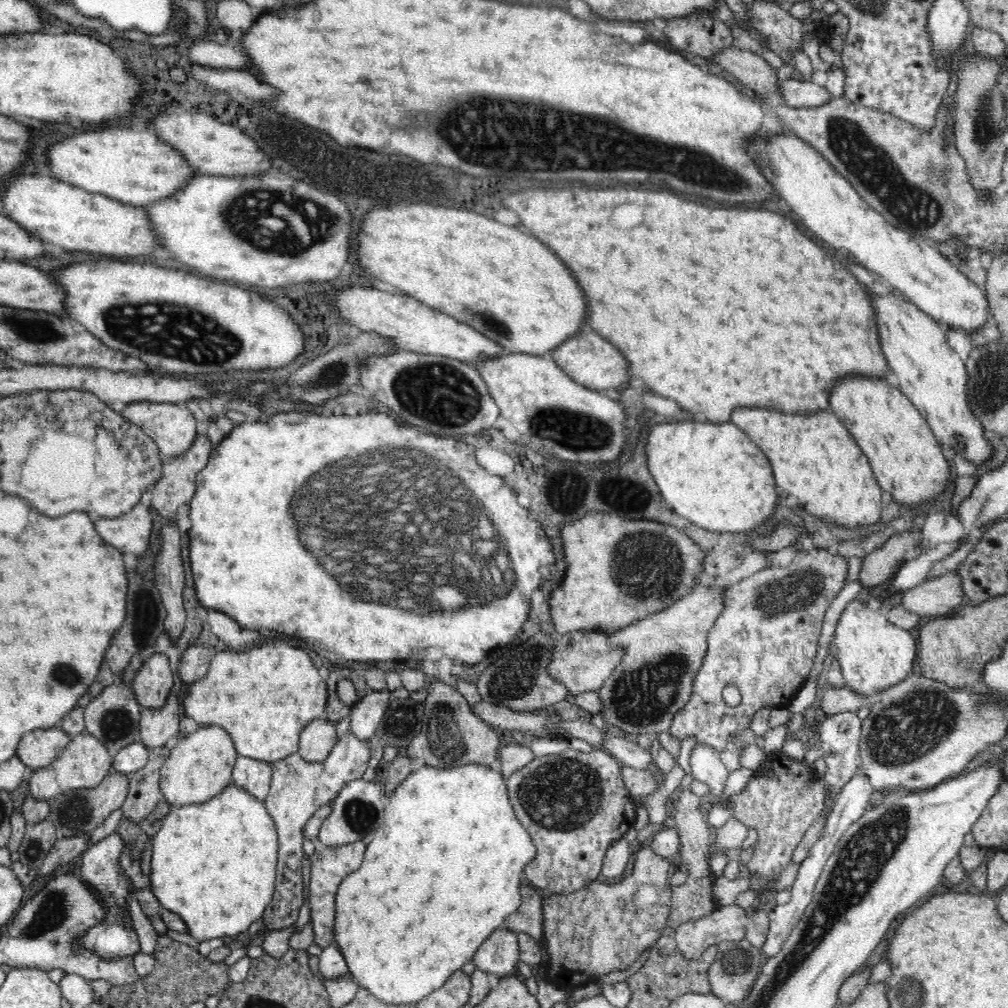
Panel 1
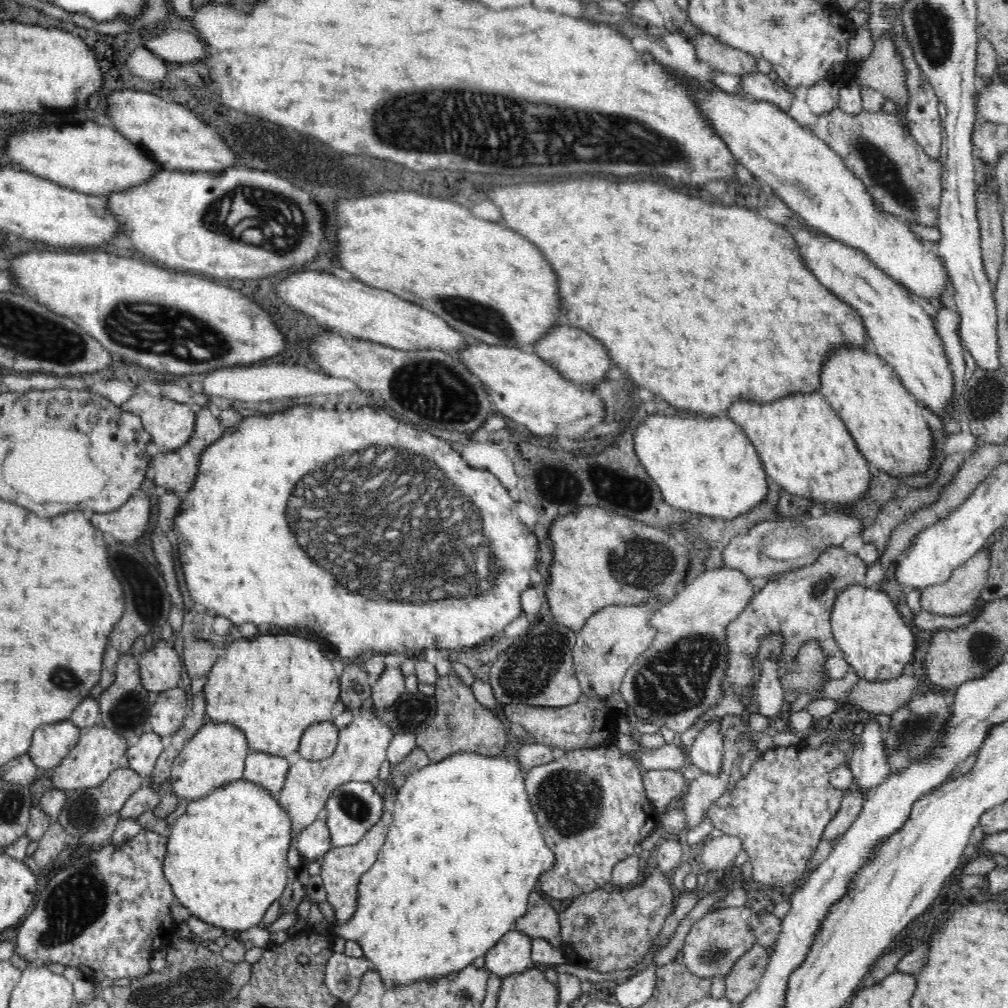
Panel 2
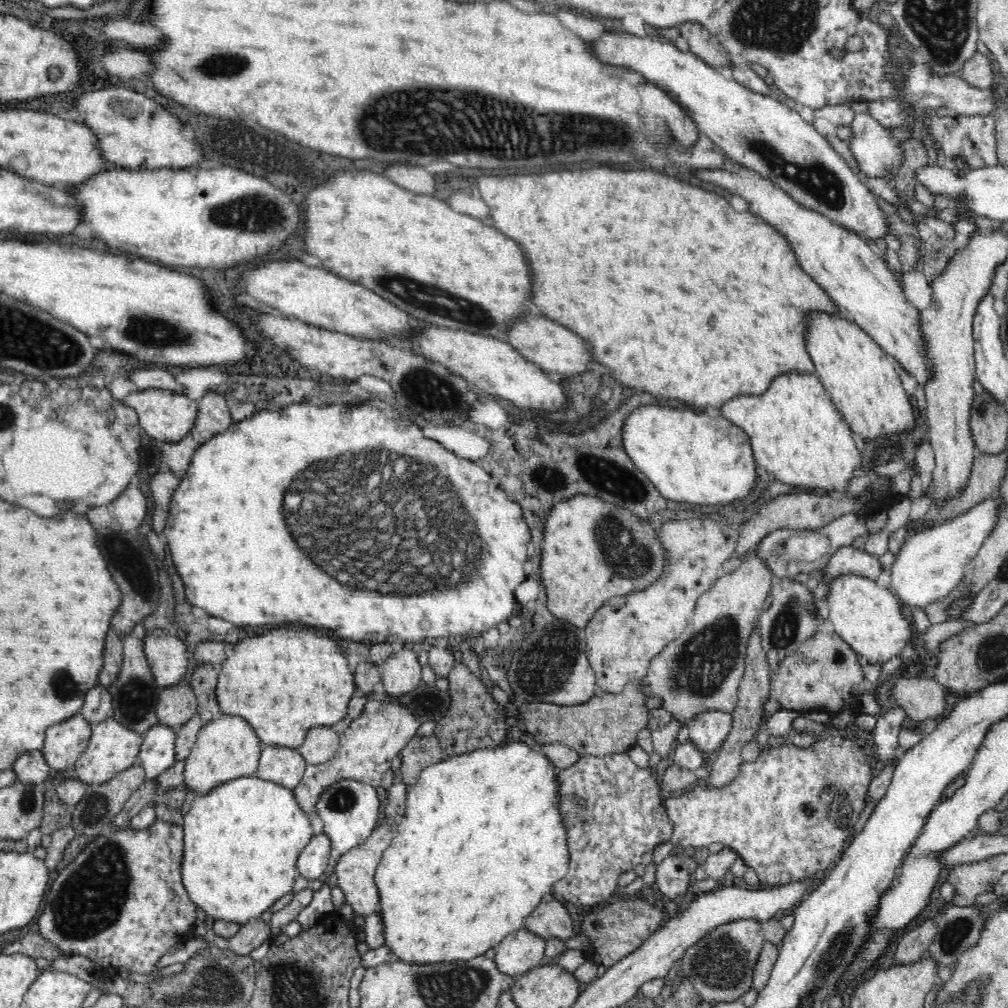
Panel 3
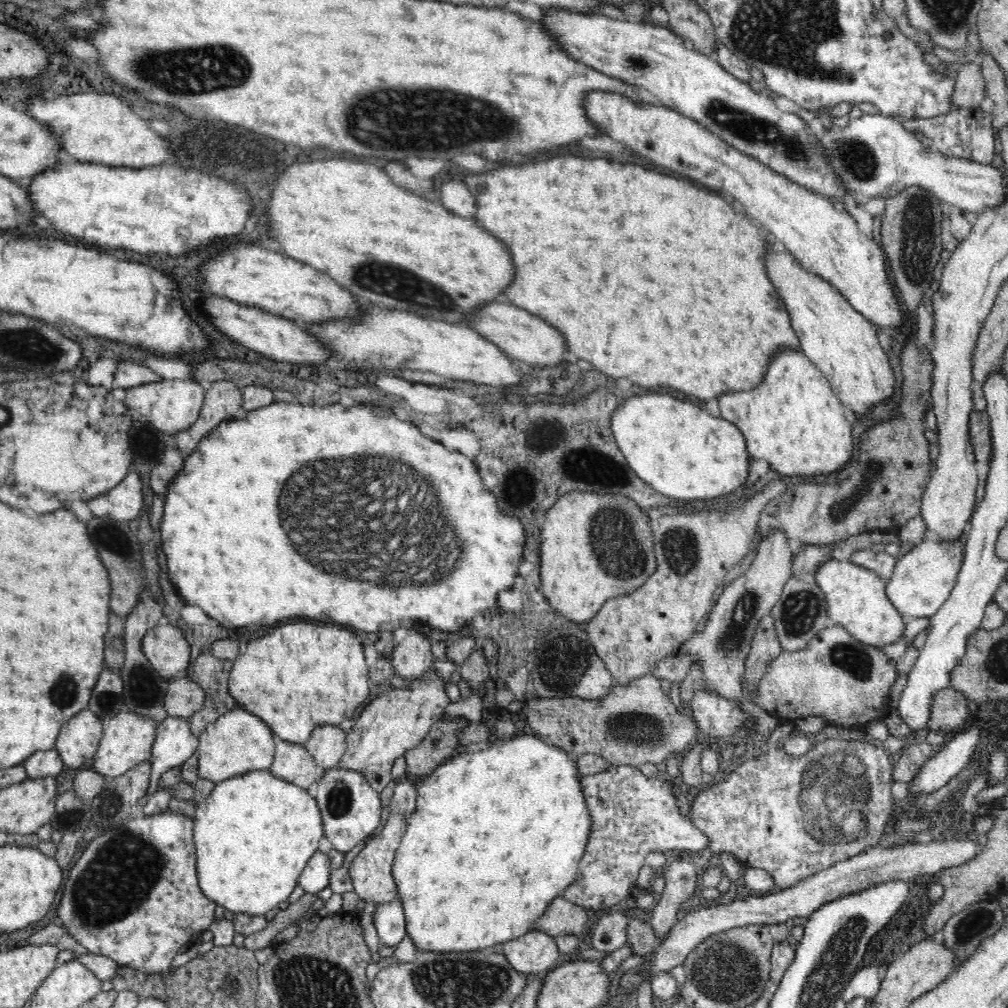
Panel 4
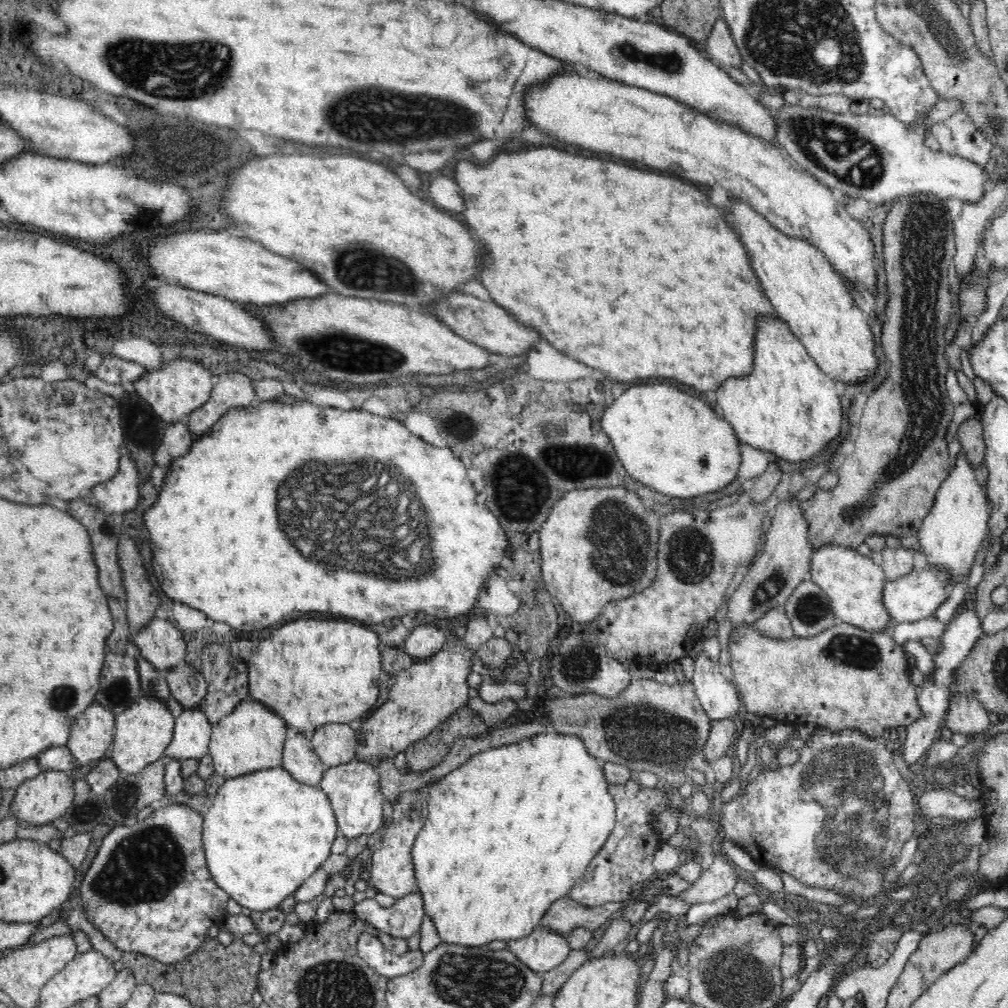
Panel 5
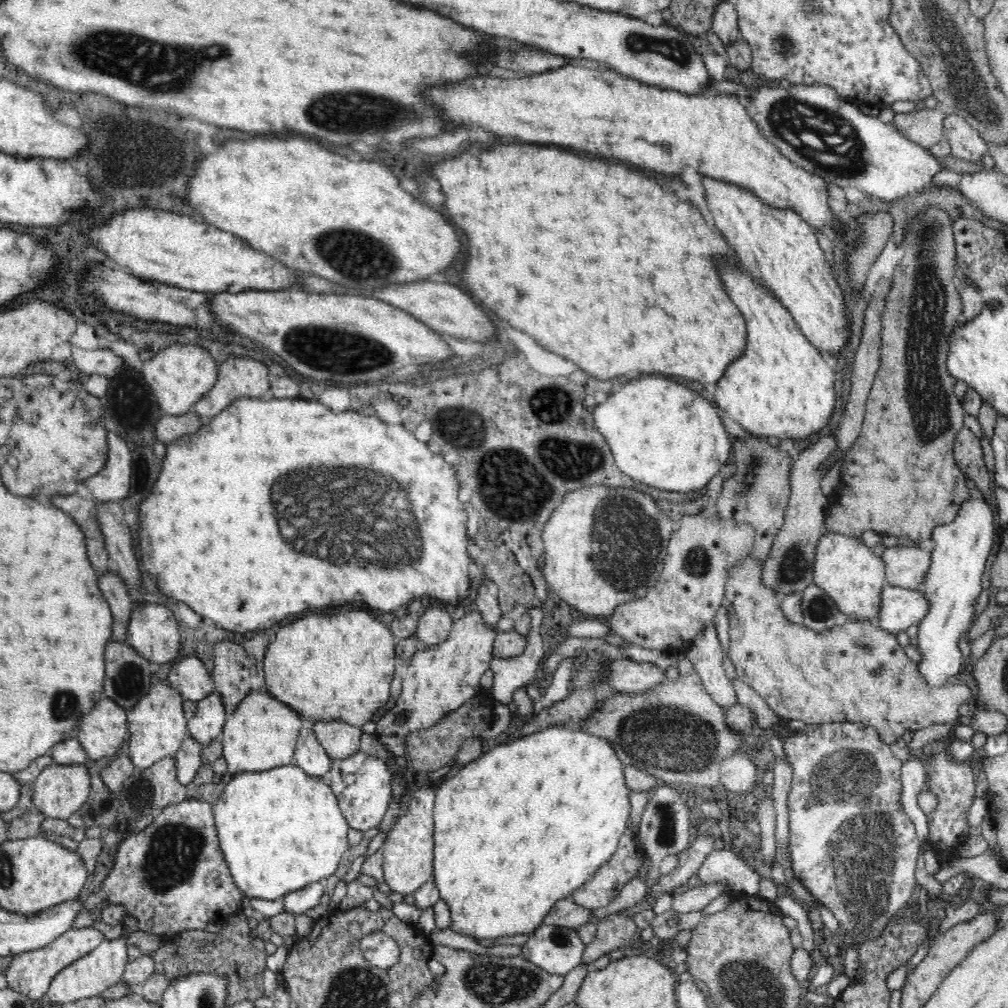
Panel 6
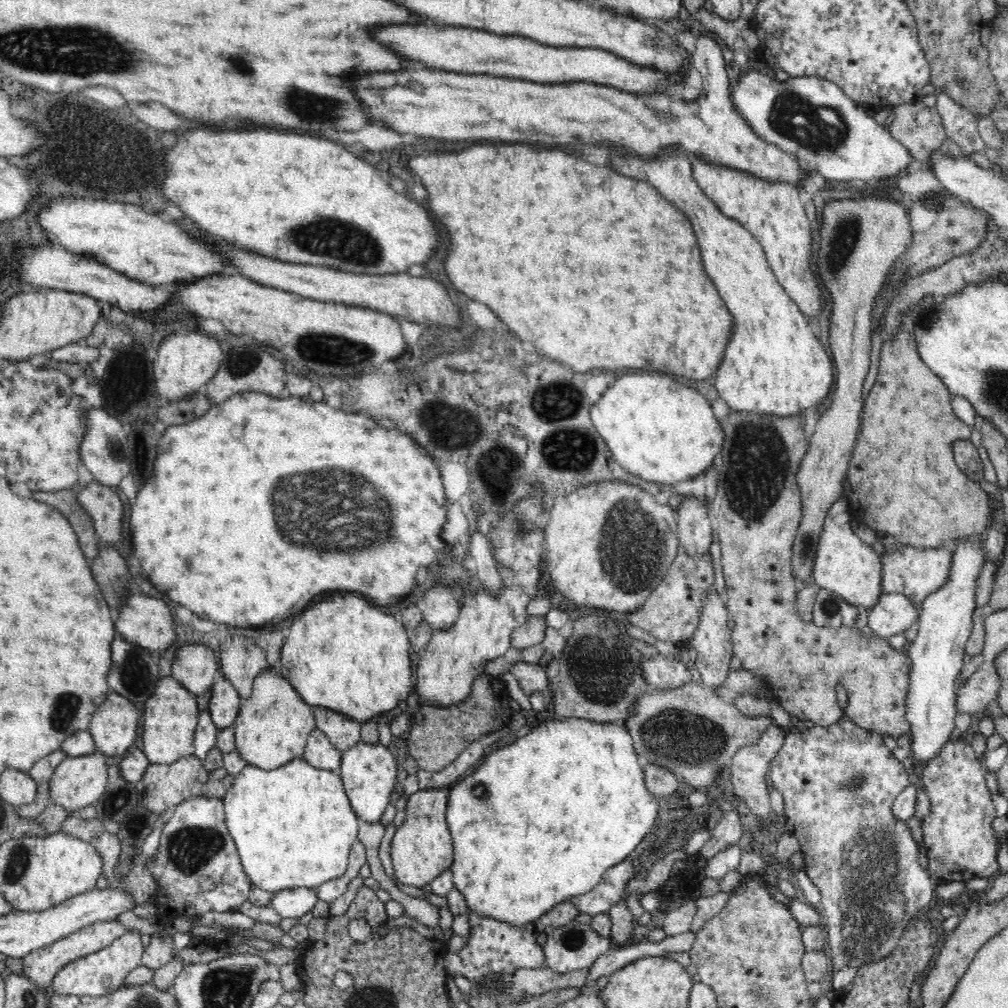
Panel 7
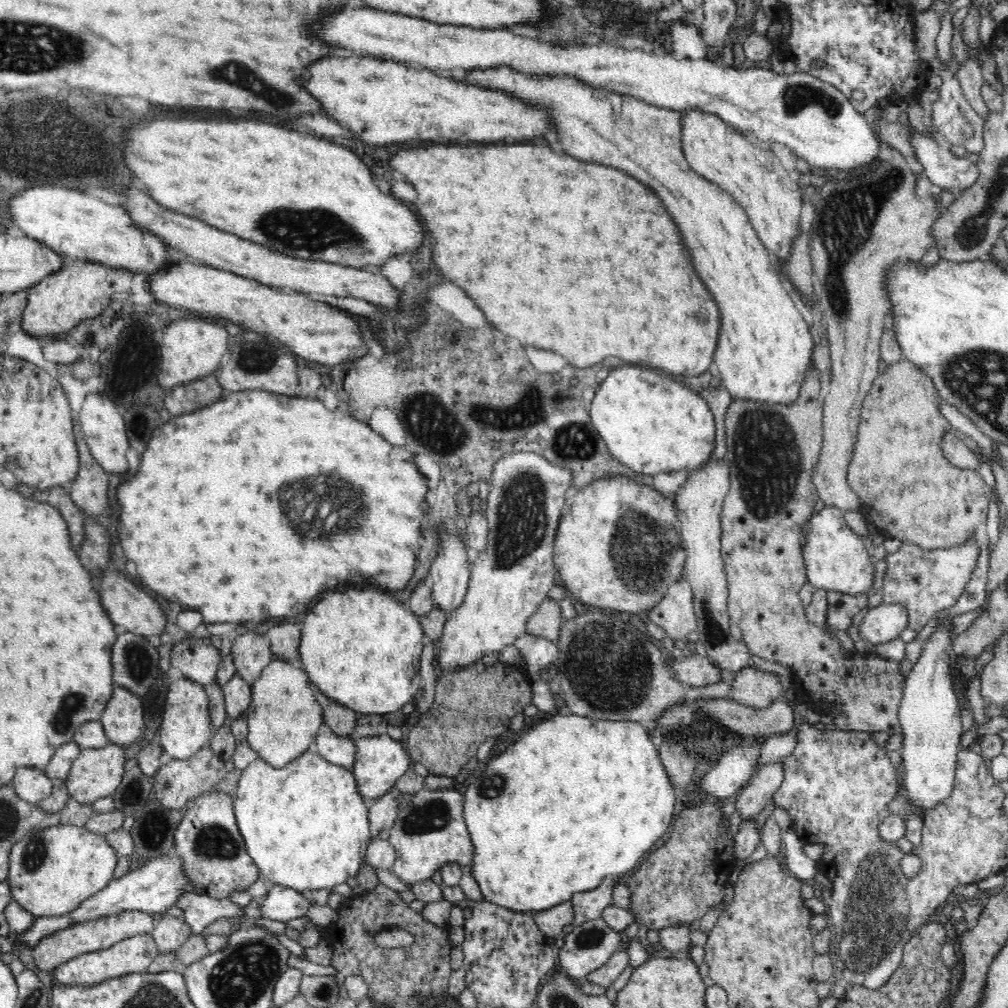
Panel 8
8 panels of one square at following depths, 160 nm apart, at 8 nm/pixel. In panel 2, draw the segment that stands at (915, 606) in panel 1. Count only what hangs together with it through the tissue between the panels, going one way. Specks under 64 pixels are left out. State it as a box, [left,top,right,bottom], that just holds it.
[921,547,990,616]

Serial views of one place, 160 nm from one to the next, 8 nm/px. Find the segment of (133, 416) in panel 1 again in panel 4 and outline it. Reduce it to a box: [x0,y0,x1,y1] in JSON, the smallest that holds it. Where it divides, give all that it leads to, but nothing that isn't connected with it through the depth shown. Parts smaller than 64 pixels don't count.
[125,379,205,434]

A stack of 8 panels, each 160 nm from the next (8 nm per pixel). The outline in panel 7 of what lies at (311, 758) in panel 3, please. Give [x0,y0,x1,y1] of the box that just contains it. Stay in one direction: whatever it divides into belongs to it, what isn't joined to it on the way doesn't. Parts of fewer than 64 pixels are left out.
[313,706,361,752]

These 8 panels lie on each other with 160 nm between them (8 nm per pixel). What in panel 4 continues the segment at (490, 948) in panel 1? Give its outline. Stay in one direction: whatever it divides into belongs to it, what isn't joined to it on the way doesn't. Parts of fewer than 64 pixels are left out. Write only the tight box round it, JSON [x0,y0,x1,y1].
[502,930,562,977]

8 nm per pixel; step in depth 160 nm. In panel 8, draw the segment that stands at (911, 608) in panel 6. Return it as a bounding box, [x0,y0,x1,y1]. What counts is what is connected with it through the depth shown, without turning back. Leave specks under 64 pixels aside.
[859,603,908,646]

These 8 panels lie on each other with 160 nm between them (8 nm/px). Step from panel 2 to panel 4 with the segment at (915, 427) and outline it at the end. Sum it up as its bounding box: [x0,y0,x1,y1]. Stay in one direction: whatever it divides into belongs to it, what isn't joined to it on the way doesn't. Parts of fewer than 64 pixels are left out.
[765,243,895,418]

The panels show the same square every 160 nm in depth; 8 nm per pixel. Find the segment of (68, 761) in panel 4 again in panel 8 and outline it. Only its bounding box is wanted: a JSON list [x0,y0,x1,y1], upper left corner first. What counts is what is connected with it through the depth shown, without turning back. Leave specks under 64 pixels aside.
[99,684,144,747]

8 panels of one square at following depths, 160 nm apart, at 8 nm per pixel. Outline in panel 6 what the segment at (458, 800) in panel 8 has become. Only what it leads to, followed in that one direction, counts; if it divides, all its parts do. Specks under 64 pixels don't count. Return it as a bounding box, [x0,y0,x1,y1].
[382,789,435,894]

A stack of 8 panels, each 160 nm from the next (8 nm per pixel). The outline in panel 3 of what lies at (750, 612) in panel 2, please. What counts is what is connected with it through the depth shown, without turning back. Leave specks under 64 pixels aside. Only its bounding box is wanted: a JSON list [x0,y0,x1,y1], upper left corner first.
[813,545,882,607]

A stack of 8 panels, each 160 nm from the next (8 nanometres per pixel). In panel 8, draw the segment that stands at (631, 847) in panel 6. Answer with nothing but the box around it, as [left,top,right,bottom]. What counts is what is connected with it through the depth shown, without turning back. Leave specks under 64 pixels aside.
[572,876,618,925]

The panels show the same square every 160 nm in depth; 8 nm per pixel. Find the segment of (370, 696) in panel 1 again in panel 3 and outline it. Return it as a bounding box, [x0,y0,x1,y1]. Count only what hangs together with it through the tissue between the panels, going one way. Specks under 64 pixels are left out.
[378,646,422,697]

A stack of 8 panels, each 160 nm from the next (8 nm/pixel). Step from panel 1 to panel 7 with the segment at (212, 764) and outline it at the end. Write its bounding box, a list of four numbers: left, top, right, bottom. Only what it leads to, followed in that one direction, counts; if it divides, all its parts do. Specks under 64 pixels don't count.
[232,666,316,770]

